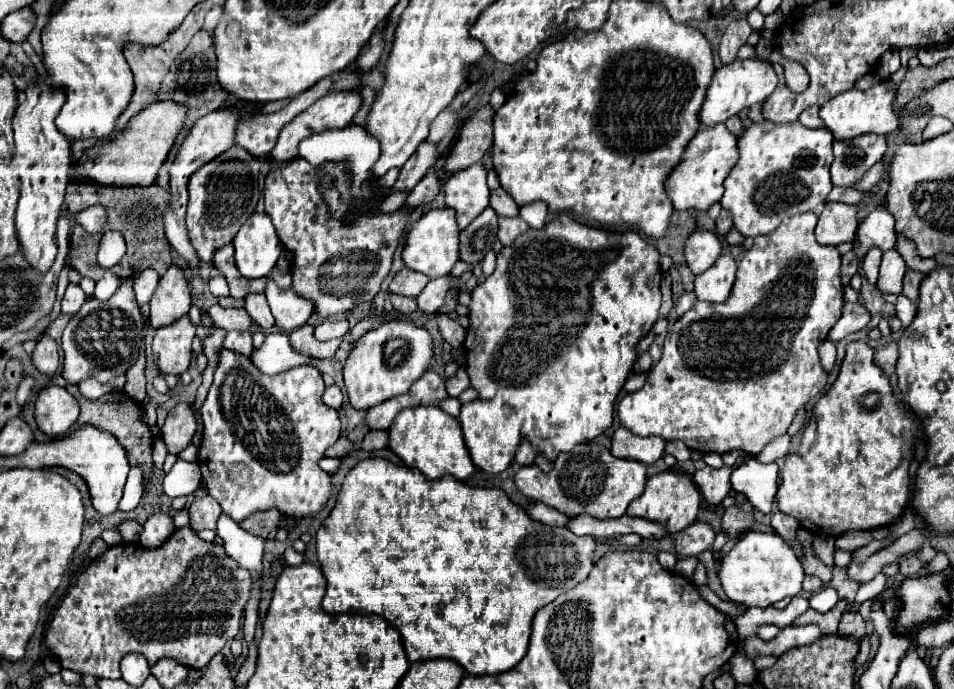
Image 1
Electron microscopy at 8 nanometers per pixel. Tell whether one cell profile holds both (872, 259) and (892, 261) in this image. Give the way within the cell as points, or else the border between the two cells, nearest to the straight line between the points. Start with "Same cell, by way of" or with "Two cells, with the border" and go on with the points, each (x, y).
Two cells, with the border (877, 284), (877, 279), (879, 279), (878, 274), (880, 271), (880, 264), (882, 261), (883, 251)

